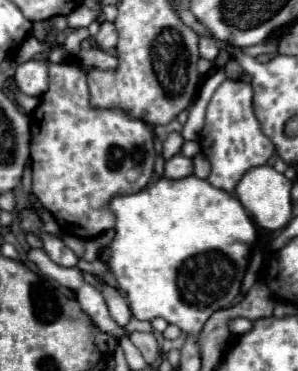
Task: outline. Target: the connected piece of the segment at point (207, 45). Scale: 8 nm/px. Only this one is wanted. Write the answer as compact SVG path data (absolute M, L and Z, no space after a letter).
M199 37L199 53L203 59L209 59L209 61L215 61L219 49L217 45L209 39L209 37Z

